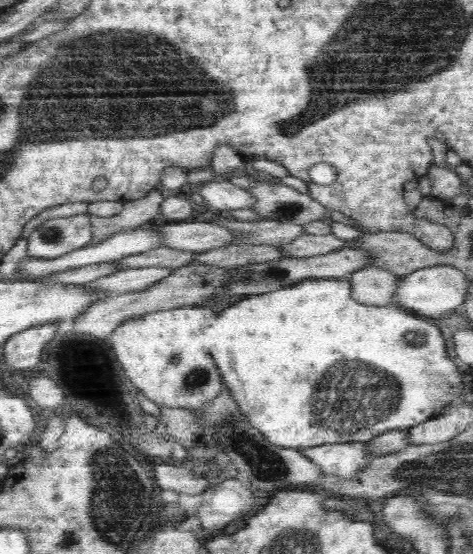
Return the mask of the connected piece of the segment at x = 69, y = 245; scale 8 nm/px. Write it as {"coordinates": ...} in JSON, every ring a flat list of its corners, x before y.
{"coordinates":[[88,213,49,219,27,238,28,255,37,259,55,259,85,247,91,237]]}

